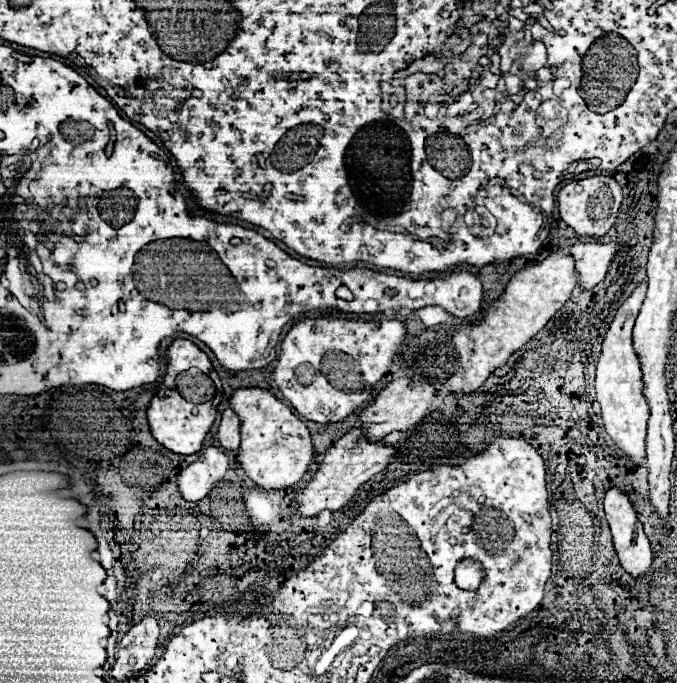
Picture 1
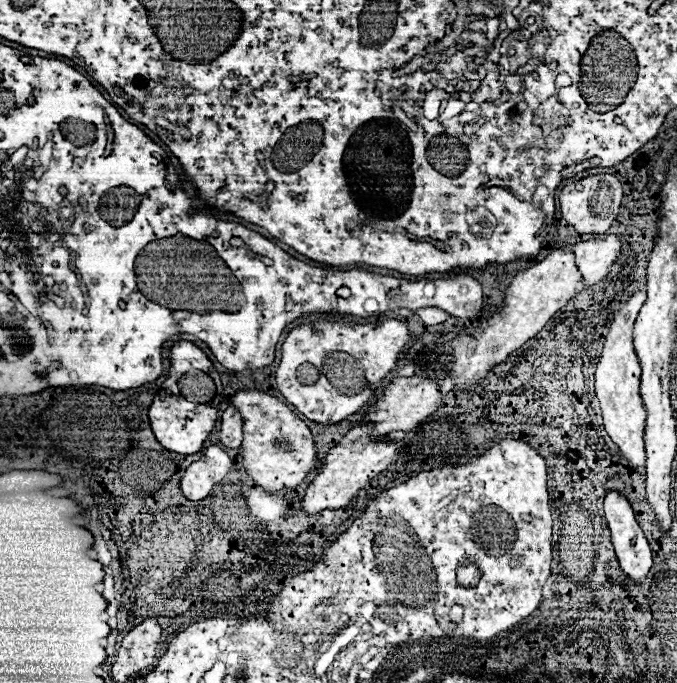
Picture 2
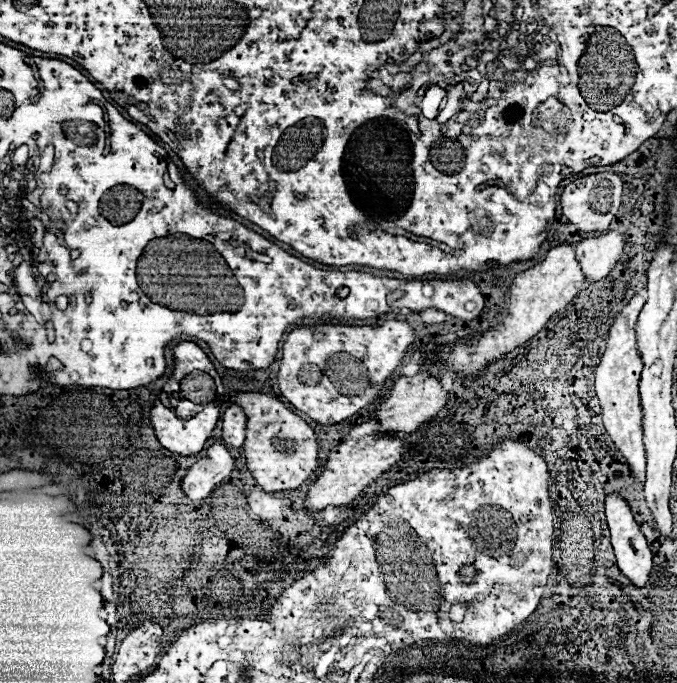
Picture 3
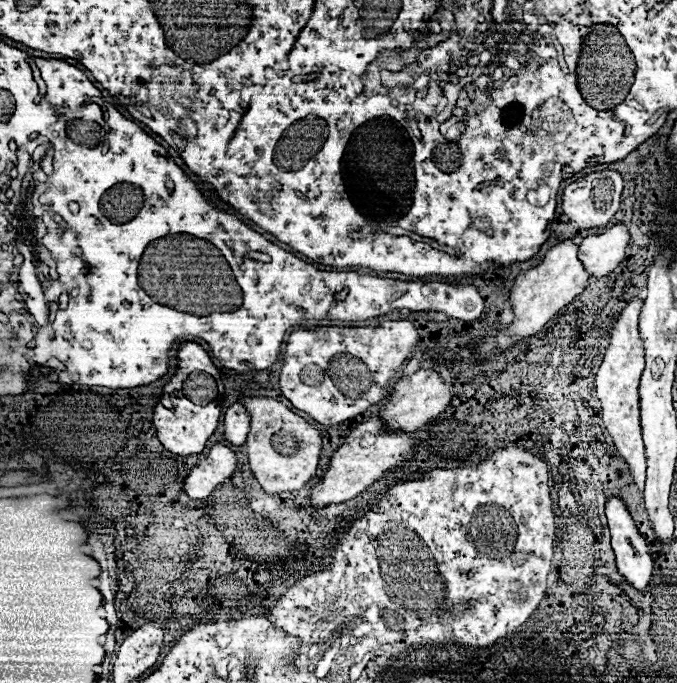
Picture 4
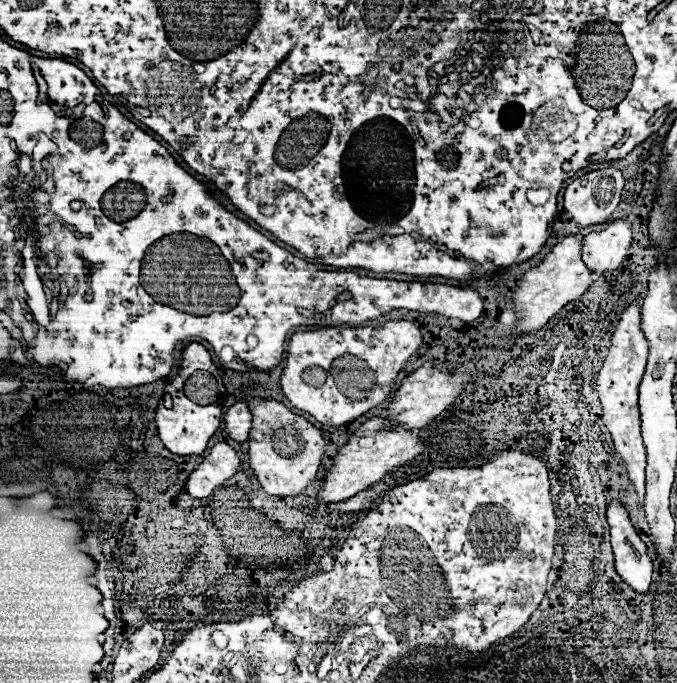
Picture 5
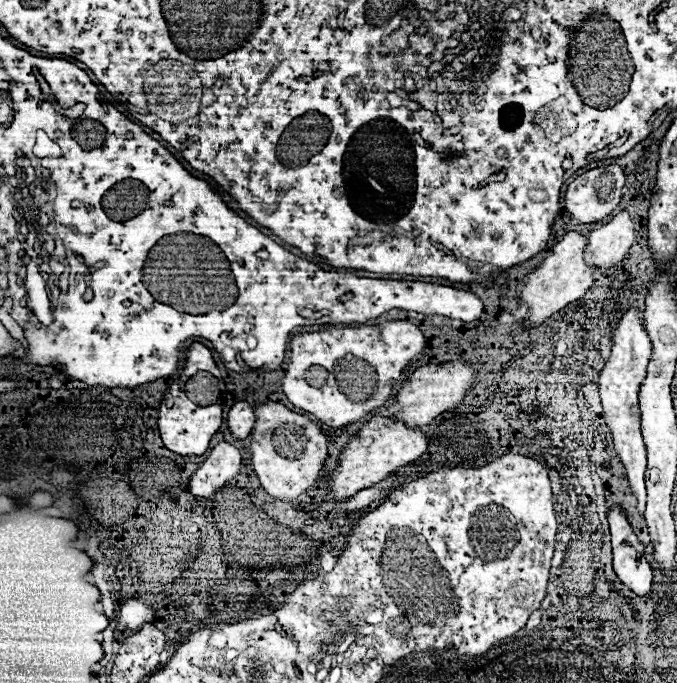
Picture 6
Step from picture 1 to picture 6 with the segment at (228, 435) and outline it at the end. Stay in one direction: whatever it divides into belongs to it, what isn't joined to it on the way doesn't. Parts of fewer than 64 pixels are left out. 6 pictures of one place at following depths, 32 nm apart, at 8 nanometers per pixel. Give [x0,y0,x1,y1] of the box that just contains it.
[228,402,254,440]

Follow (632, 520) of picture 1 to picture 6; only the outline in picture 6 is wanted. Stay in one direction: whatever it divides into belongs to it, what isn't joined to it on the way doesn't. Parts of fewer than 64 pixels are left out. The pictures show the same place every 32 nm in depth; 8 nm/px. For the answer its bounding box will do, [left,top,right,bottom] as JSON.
[608,508,652,598]

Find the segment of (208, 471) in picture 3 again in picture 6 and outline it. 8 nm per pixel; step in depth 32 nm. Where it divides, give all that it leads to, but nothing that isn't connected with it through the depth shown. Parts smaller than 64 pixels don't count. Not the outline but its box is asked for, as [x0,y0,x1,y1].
[190,442,242,498]

